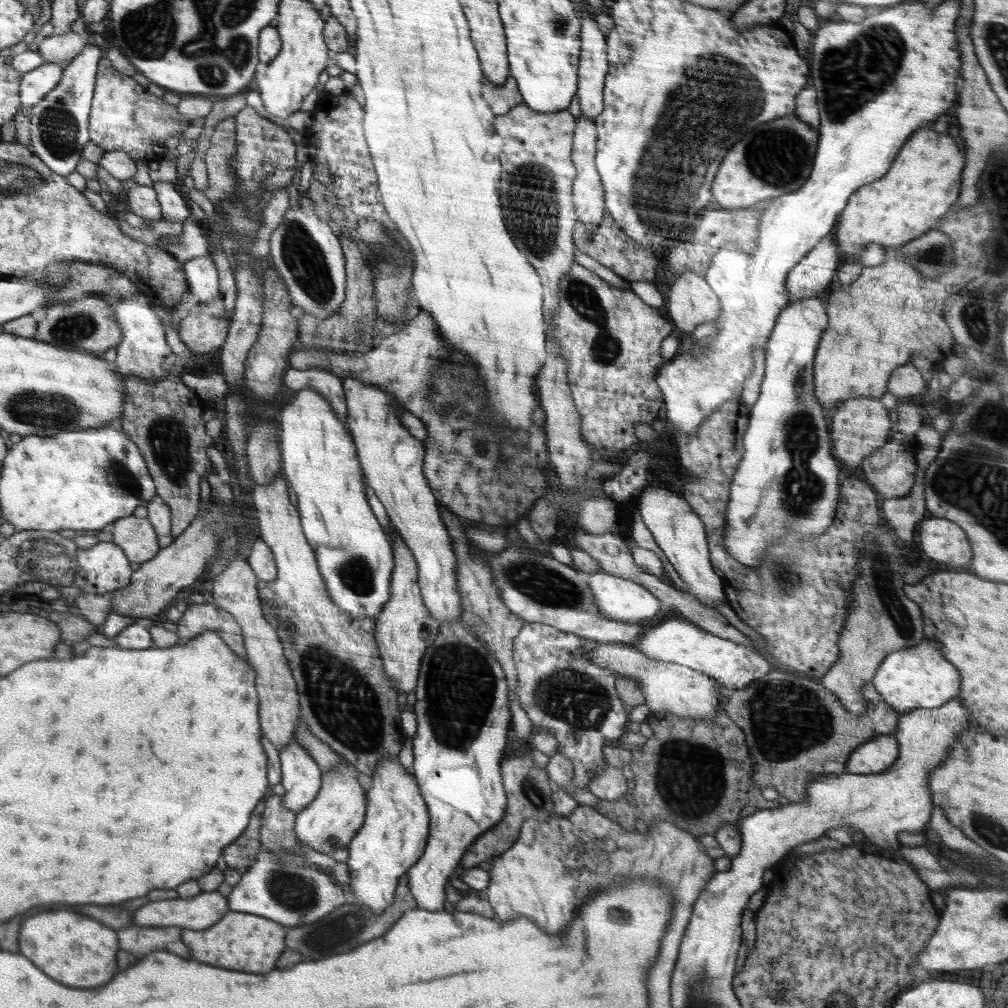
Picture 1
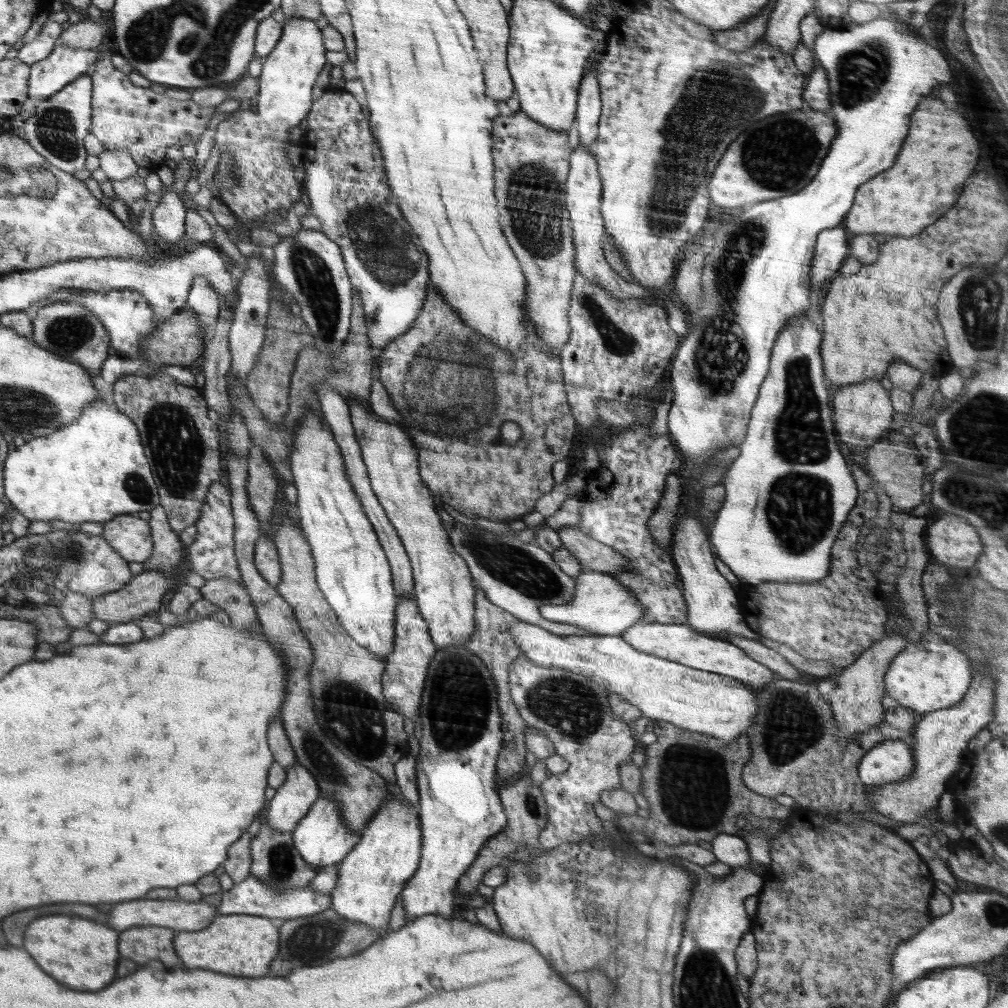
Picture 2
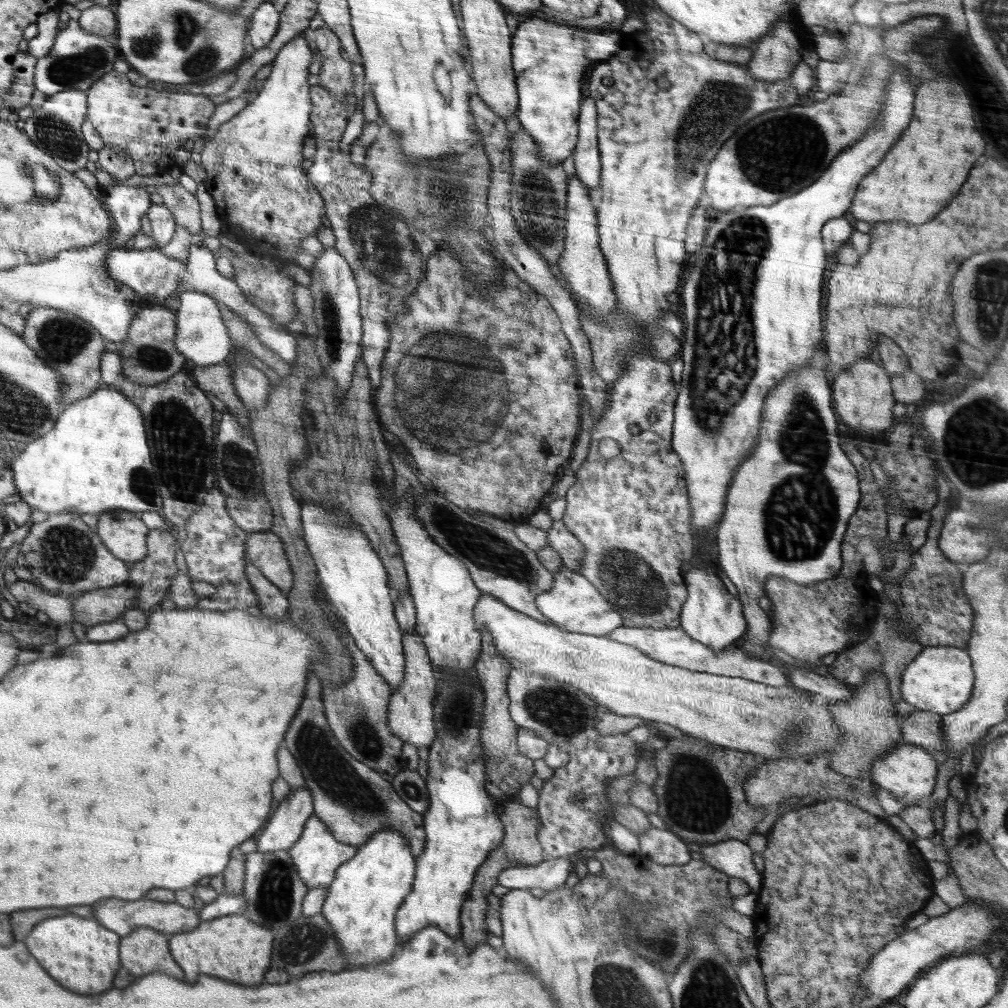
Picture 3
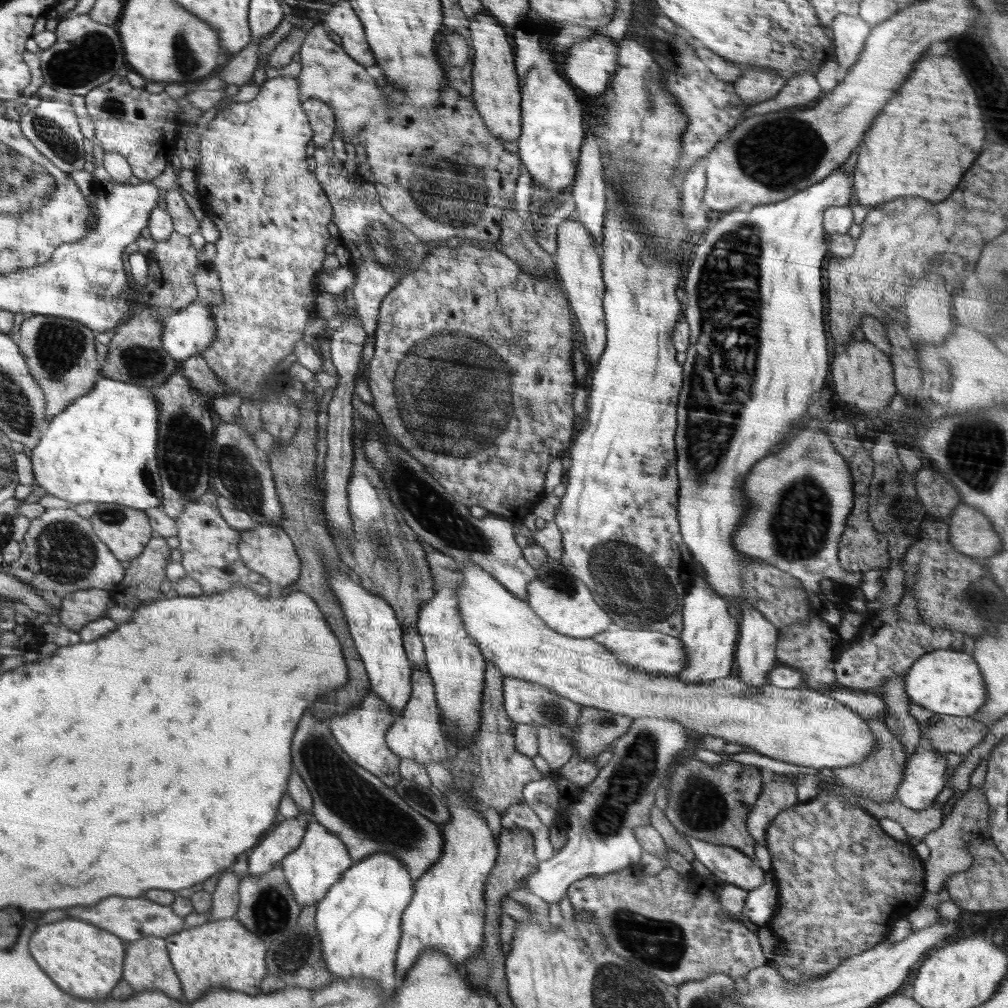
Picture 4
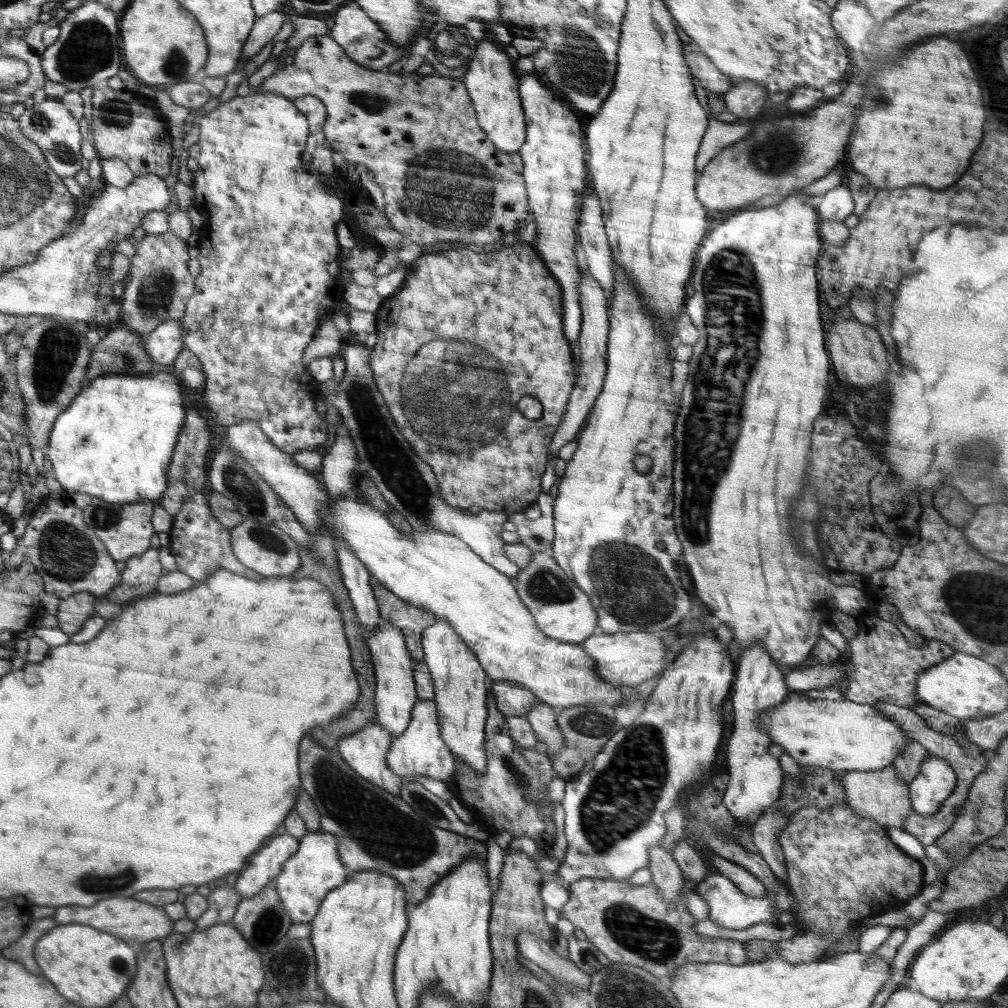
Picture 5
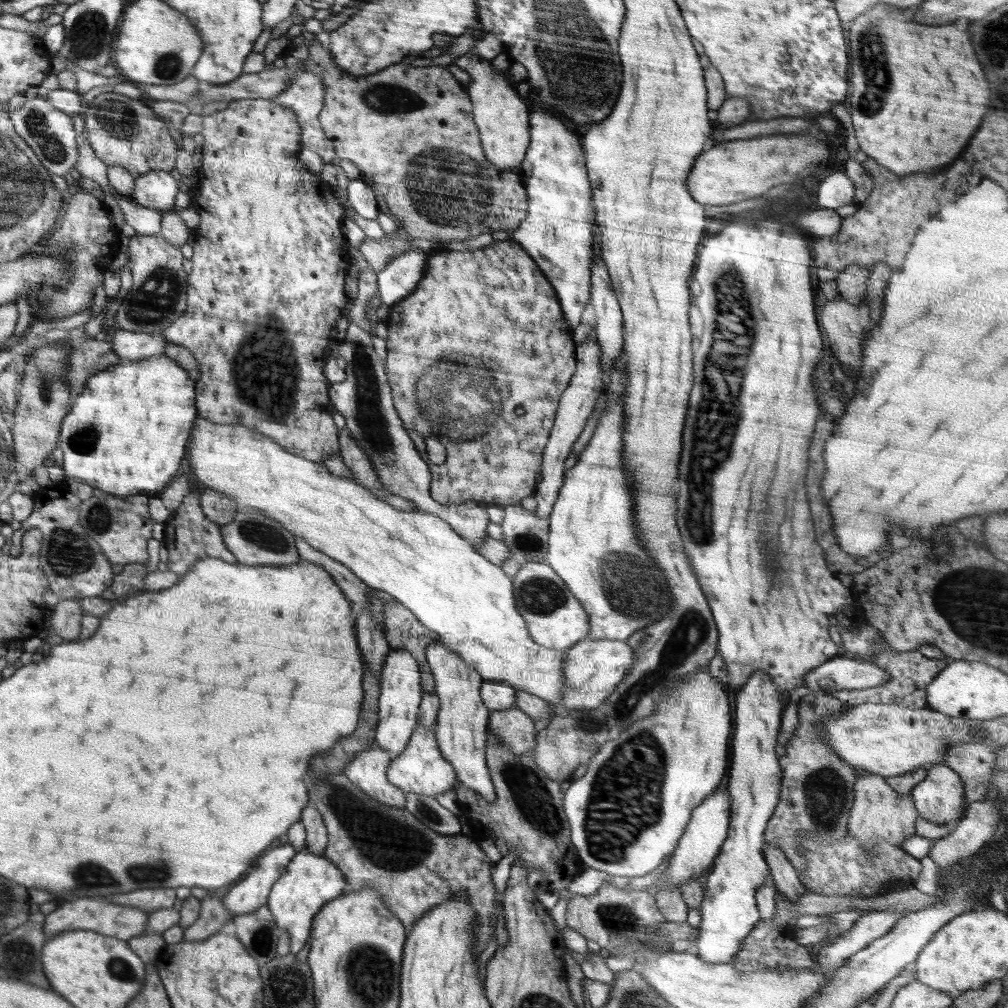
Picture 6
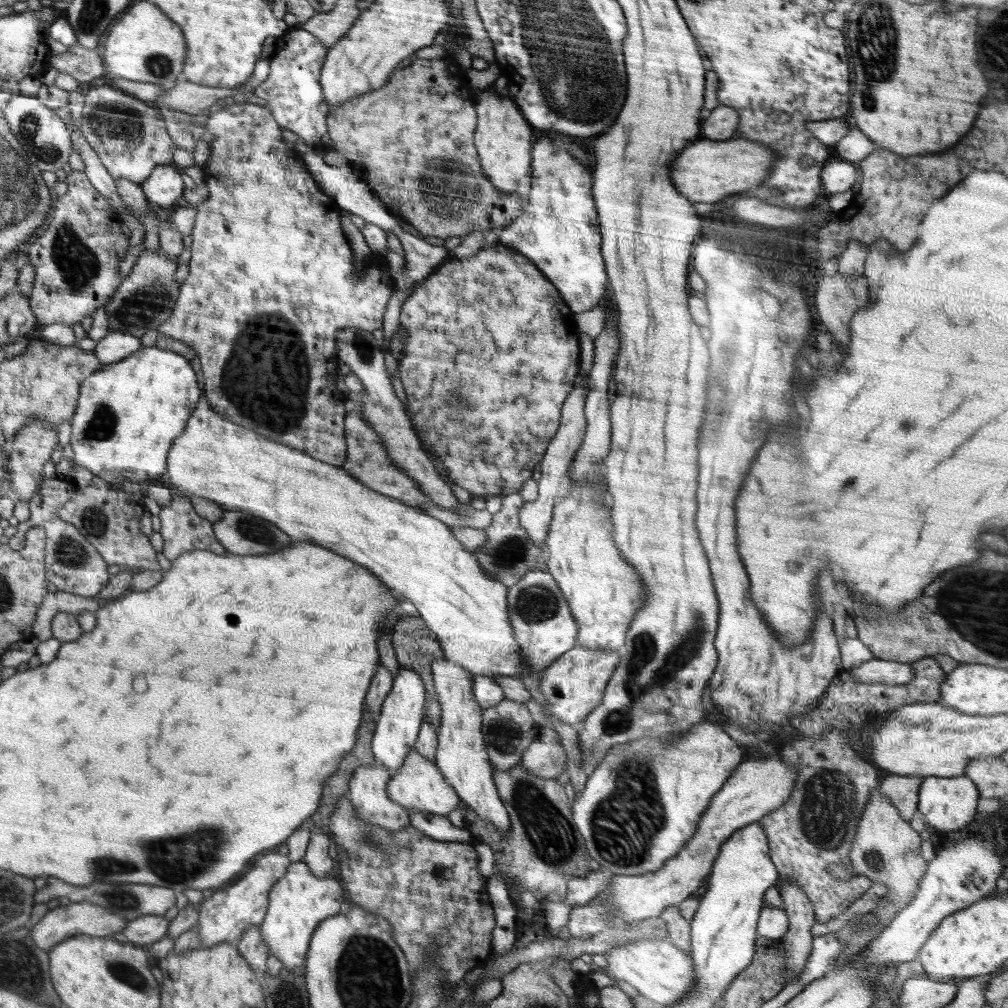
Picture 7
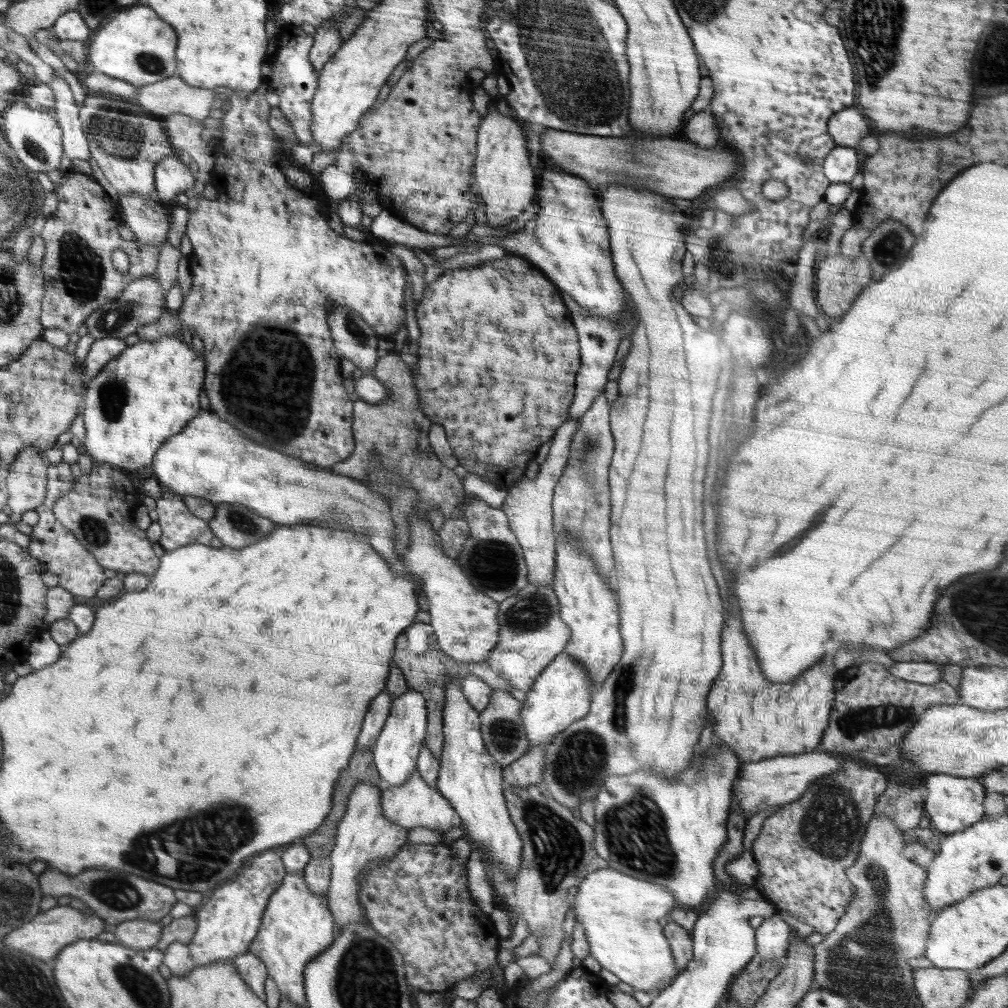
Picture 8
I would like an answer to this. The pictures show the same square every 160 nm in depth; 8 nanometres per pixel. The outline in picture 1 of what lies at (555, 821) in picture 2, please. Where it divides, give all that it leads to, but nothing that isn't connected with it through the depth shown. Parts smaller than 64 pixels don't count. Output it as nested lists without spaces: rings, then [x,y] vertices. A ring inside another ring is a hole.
[[[525,623],[517,638],[514,638],[513,660],[517,670],[517,695],[521,707],[534,725],[548,728],[556,737],[558,751],[572,761],[574,768],[573,786],[571,786],[573,792],[567,792],[567,788],[554,787],[552,793],[553,814],[559,817],[568,816],[580,805],[570,798],[570,795],[575,794],[574,790],[577,793],[582,789],[587,790],[593,774],[608,768],[603,750],[606,745],[621,744],[619,738],[628,730],[630,722],[627,706],[618,699],[612,669],[598,668],[590,664],[588,658],[584,658],[587,652],[594,649],[595,644],[592,640],[556,630],[544,623]]]

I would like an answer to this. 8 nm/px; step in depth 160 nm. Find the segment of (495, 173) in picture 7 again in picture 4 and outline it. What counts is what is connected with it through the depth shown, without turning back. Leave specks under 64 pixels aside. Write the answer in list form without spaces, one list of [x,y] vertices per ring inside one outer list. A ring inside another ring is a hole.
[[[486,10],[469,21],[473,44],[473,102],[487,129],[498,140],[514,142],[521,135],[521,92],[515,71],[515,55],[506,39],[508,31]]]

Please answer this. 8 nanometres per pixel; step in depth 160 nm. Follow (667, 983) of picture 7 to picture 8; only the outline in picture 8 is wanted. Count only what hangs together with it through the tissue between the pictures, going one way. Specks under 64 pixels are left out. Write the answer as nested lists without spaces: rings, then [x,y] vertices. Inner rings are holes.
[[[816,750],[806,754],[782,755],[768,758],[762,762],[752,762],[741,767],[737,777],[737,785],[733,790],[733,798],[737,798],[737,806],[745,816],[762,812],[770,806],[787,805],[798,800],[806,792],[809,784],[817,778],[837,773],[843,769],[842,760],[826,751]],[[608,866],[587,874],[579,884],[578,892],[569,901],[571,907],[574,906],[576,924],[580,924],[586,933],[590,956],[598,960],[601,968],[610,970],[622,982],[630,984],[635,990],[643,990],[655,996],[660,991],[663,980],[671,980],[677,975],[669,942],[658,924],[660,918],[675,908],[676,901],[672,897],[673,894],[665,886],[638,880]]]

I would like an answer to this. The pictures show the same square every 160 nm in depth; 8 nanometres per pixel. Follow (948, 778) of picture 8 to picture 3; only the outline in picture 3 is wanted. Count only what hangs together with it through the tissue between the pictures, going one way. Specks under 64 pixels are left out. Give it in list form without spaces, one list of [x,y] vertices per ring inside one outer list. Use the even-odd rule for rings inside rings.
[[[898,744],[889,752],[884,752],[884,757],[874,761],[871,780],[878,787],[886,788],[890,794],[902,804],[907,806],[925,804],[936,786],[936,772],[941,760],[933,756],[926,749],[909,744]]]

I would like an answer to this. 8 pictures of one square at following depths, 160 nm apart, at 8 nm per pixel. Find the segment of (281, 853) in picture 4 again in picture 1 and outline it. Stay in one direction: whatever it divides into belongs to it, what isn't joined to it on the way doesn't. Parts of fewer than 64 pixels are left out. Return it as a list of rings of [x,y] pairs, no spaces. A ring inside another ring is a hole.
[[[294,737],[279,752],[281,763],[281,784],[286,793],[282,795],[283,805],[294,814],[308,807],[316,798],[321,787],[321,772],[314,762],[313,755],[309,753]]]

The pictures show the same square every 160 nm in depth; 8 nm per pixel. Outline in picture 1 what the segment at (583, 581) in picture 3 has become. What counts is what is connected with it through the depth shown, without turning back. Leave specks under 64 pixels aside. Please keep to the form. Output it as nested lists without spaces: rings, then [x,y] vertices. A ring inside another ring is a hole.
[[[606,571],[589,574],[588,581],[599,613],[618,622],[648,620],[663,606],[645,586]]]

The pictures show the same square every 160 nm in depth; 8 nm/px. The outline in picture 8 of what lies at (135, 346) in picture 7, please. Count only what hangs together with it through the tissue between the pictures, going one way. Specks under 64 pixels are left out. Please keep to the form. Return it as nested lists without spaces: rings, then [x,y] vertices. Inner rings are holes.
[[[106,337],[95,340],[84,360],[86,384],[126,347],[126,341],[121,338]]]

